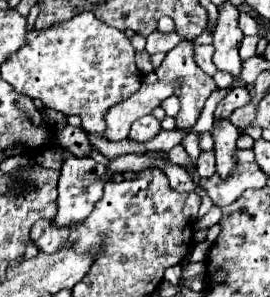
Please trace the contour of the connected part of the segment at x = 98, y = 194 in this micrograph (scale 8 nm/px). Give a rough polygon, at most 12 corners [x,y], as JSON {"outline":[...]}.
{"outline":[[62,150],[56,224],[90,216],[112,178],[104,164]]}

